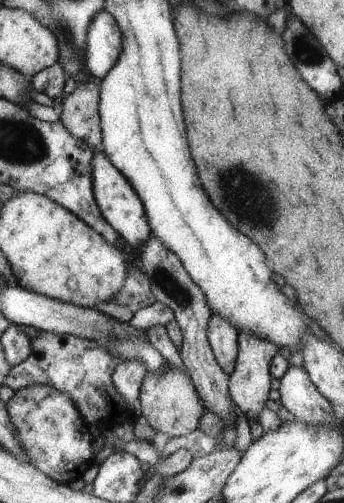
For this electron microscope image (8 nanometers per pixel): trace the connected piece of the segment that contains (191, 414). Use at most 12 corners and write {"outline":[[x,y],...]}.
{"outline":[[187,371],[142,382],[141,415],[169,438],[197,429],[205,407]]}

